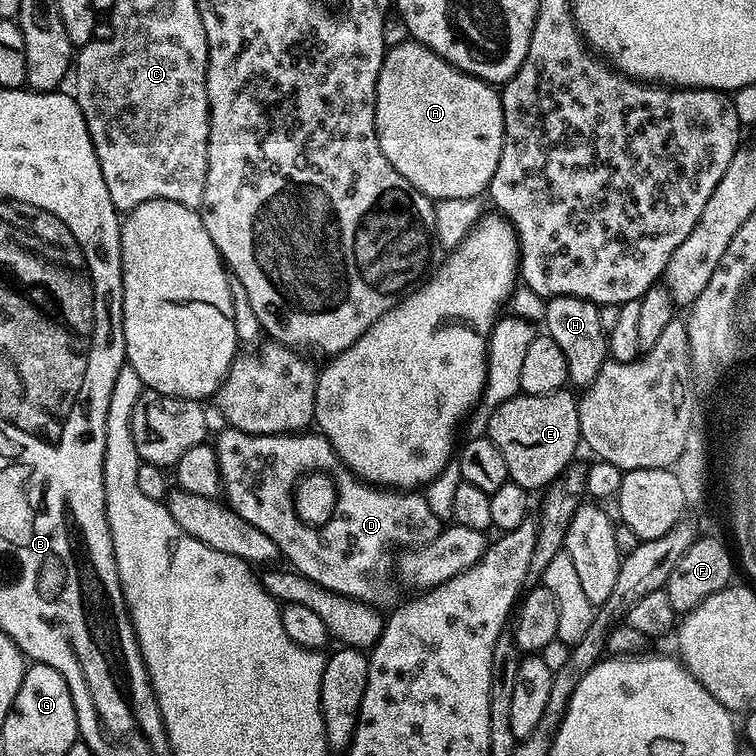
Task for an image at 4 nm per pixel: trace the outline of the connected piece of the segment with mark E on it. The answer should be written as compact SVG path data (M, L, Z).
M568 390L545 396L518 394L502 402L502 406L491 409L486 420L486 435L498 450L502 450L511 483L529 490L544 490L568 471L575 461L572 459L576 456L576 447L579 449L582 444L579 409L577 397L572 397Z

